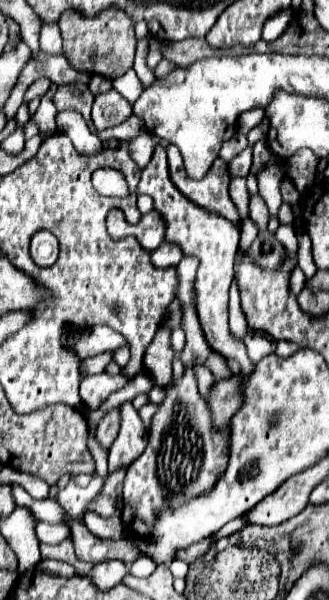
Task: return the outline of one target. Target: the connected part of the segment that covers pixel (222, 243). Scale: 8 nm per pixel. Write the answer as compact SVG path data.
M156 146L150 164L142 170L138 194L152 196L154 210L166 222L164 240L178 244L184 256L196 256L200 260L196 284L194 284L196 286L196 312L198 312L200 326L204 330L204 336L210 348L224 358L236 358L242 366L242 372L248 374L250 370L254 370L254 364L248 360L244 344L234 340L228 330L228 288L232 284L232 276L234 276L232 264L234 264L234 256L236 256L238 240L240 240L238 226L228 222L226 218L220 218L218 214L208 214L204 210L198 210L198 206L188 202L188 198L184 198L172 186L172 180L168 178L166 150L162 146Z

